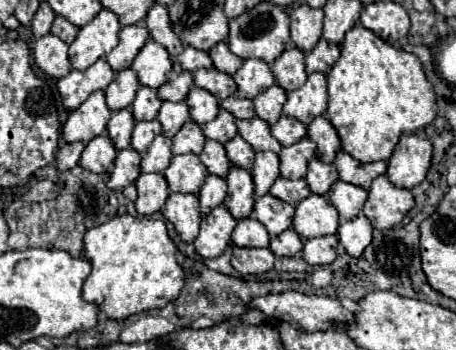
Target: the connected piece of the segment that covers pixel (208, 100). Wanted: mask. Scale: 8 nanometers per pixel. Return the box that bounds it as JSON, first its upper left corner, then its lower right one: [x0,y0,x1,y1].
[186,87,220,125]

